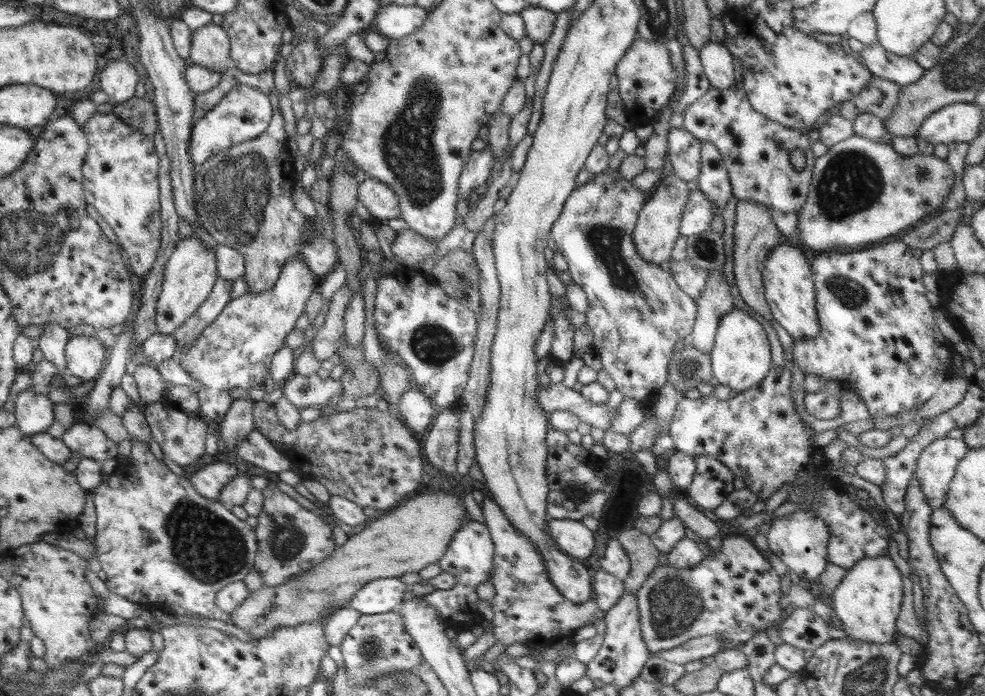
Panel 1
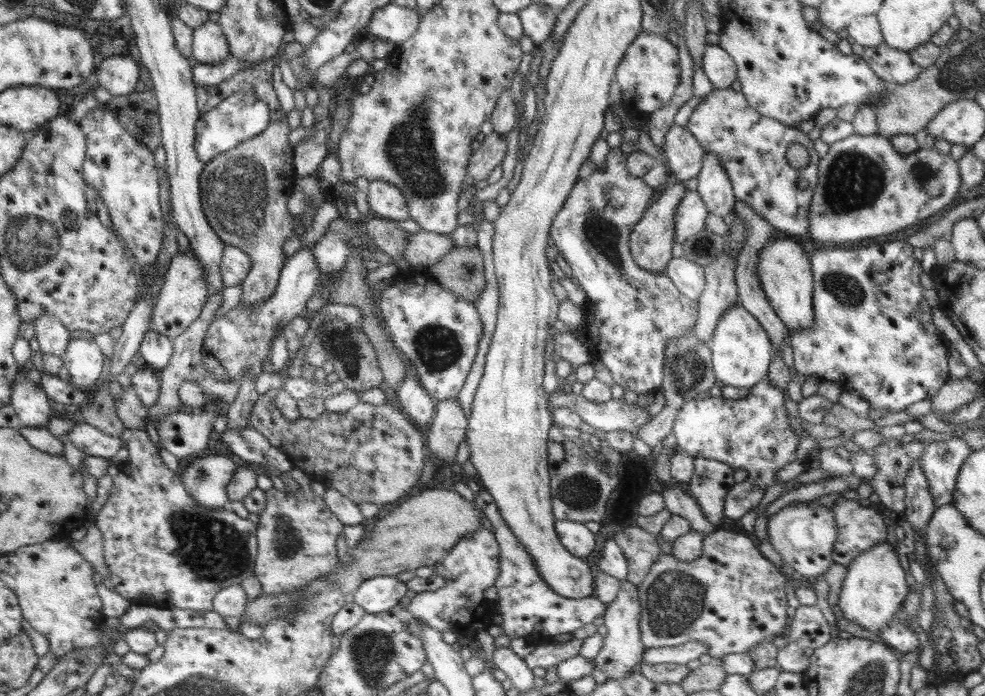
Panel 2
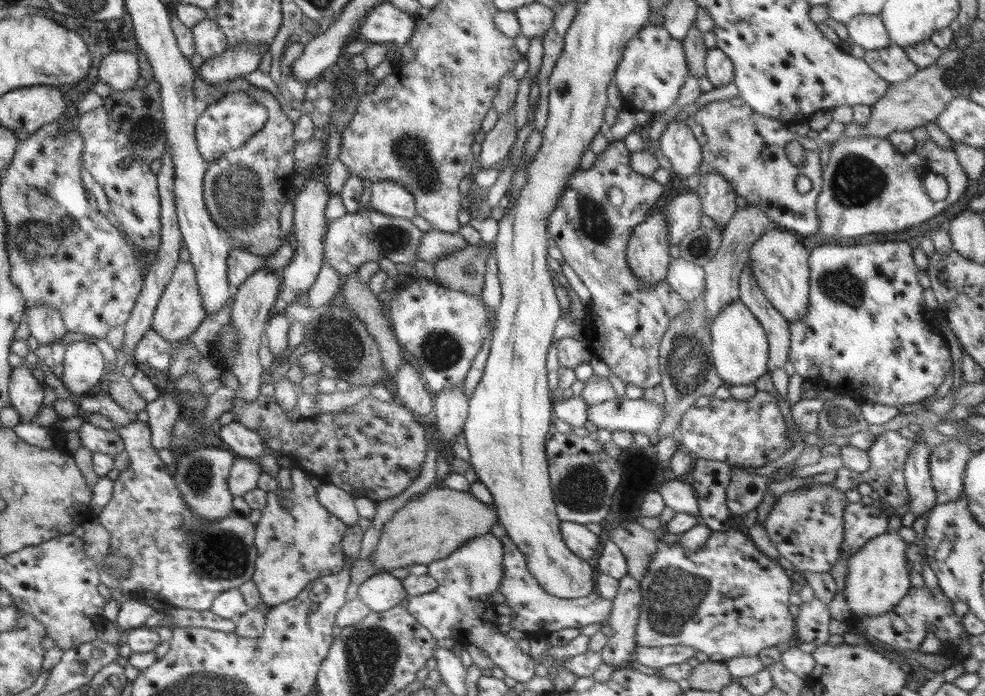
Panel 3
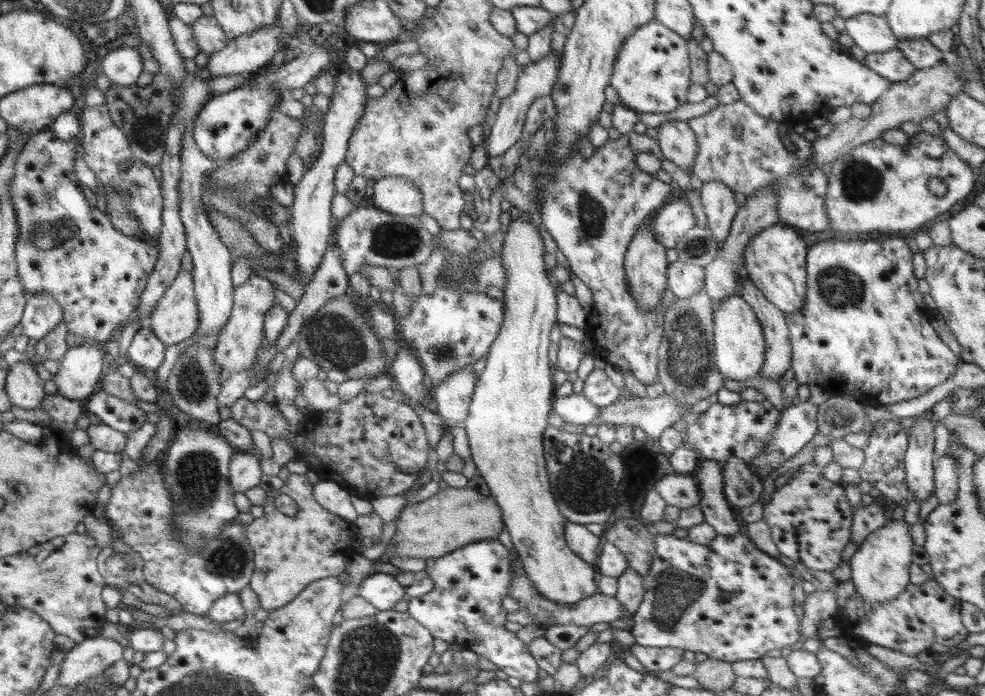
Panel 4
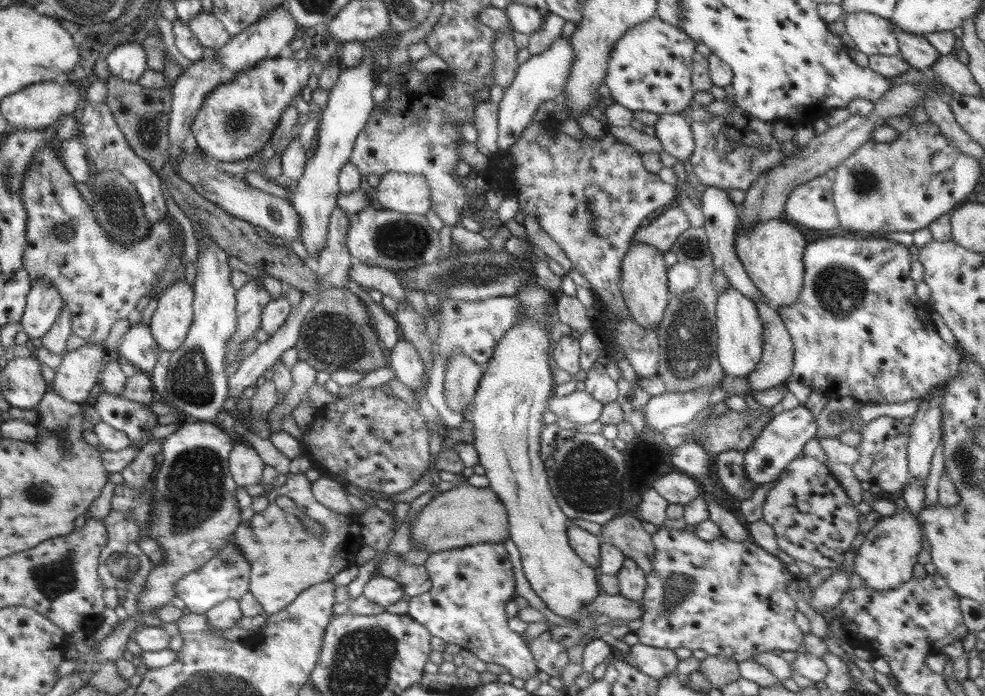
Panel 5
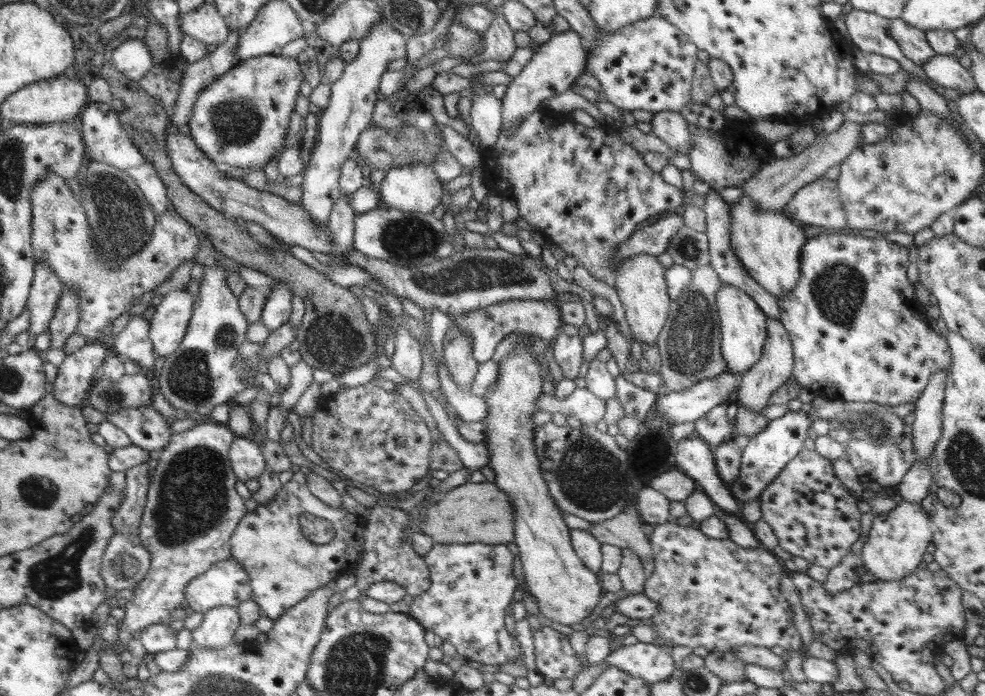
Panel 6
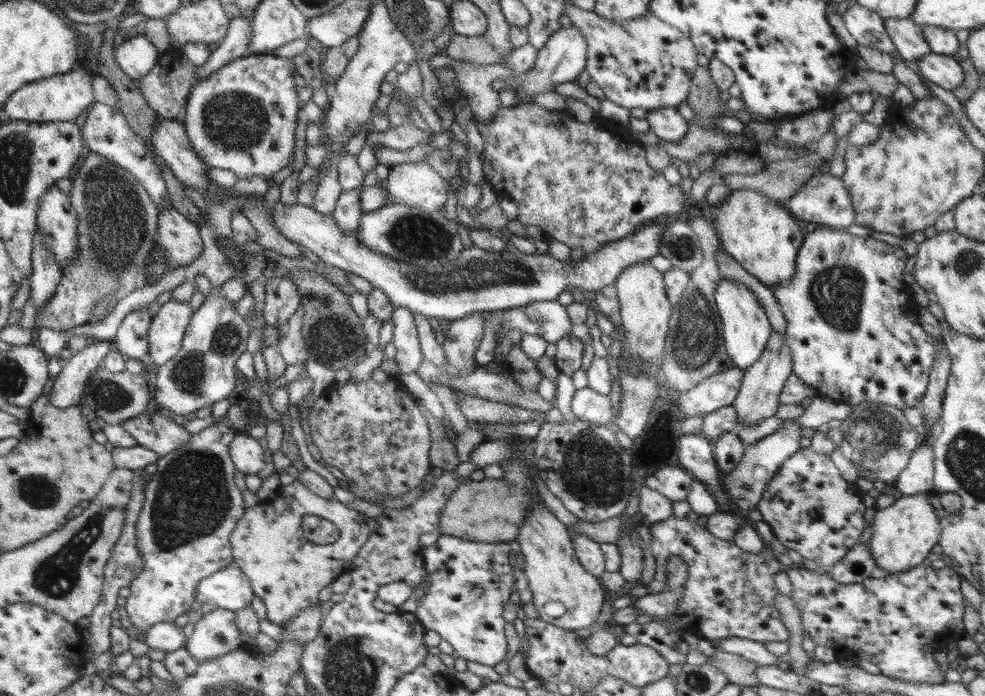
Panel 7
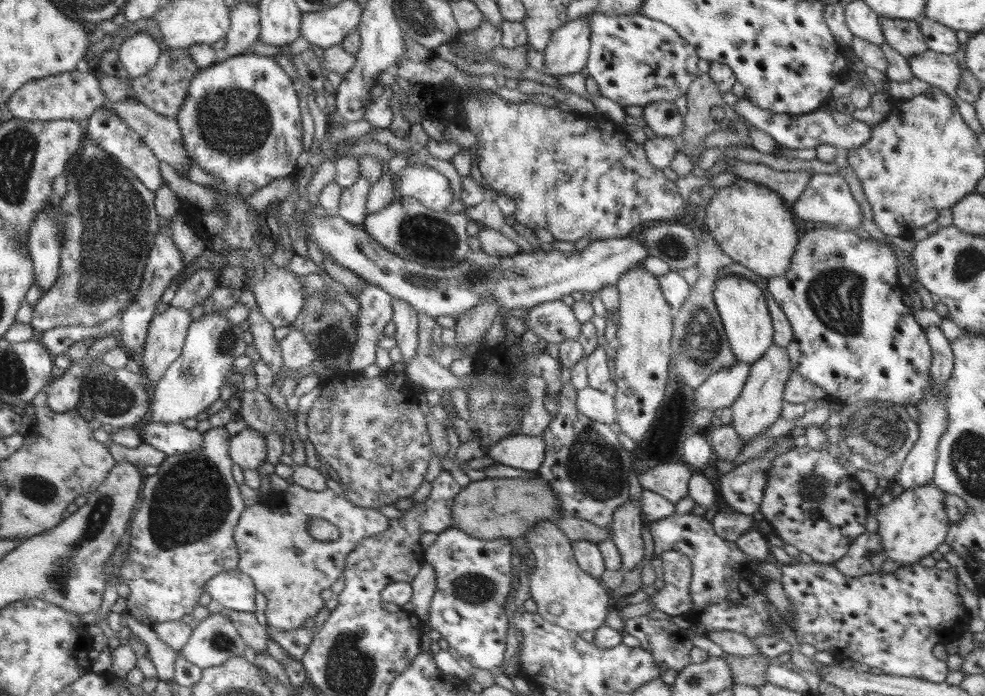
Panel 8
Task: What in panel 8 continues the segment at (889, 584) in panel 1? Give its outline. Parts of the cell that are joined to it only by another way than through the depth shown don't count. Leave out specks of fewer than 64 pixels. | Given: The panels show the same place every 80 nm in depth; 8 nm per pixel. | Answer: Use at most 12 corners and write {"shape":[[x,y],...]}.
{"shape":[[930,481],[876,513],[886,560],[918,563],[945,542],[945,492]]}

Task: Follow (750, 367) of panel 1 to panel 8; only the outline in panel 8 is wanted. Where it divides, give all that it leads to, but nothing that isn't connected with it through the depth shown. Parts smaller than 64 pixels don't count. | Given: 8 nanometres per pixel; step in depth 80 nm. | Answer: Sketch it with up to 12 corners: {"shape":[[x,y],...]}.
{"shape":[[732,273],[713,297],[734,358],[773,343],[763,290]]}

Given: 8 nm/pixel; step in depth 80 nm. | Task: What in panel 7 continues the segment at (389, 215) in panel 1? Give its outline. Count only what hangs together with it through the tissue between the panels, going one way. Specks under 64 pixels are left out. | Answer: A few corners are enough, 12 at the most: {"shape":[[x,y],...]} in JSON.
{"shape":[[424,161],[391,167],[390,203],[442,210],[448,182]]}

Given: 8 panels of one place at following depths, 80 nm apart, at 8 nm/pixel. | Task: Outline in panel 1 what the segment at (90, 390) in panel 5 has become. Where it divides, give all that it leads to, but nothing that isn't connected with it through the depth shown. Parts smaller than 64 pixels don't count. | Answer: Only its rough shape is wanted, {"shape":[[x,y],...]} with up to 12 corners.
{"shape":[[70,335],[72,376],[100,377],[108,349],[96,336]]}

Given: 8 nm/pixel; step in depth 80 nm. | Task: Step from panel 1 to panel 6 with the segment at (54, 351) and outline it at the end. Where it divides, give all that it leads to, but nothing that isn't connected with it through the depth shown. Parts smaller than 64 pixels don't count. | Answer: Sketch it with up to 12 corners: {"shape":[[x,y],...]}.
{"shape":[[47,262],[34,265],[28,332],[48,331],[62,281]]}

